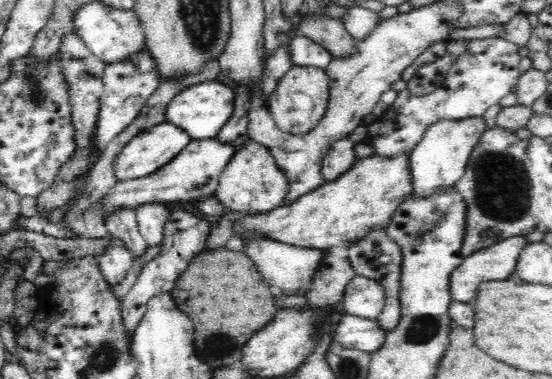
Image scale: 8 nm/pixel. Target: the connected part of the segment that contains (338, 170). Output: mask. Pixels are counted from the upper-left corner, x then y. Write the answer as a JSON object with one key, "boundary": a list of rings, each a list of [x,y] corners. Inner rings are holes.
{"boundary":[[[348,137],[333,142],[329,146],[329,151],[322,159],[321,171],[325,181],[332,182],[335,178],[344,174],[358,160],[354,154],[355,146],[356,143]]]}

